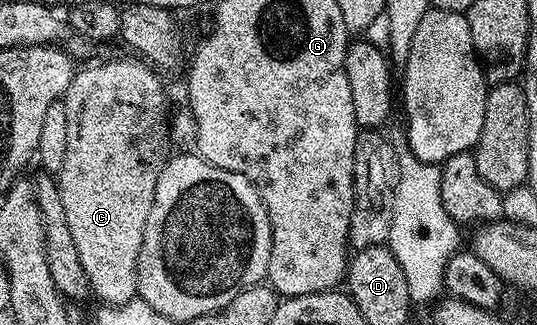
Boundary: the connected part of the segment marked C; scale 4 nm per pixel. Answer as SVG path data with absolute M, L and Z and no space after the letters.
M138 58L131 59L110 60L81 72L79 69L62 97L66 119L70 122L66 130L66 162L62 162L62 170L58 173L62 210L66 210L66 222L78 250L78 262L82 262L82 270L86 270L92 296L108 306L128 304L137 299L138 254L142 250L150 206L156 197L158 178L174 152L168 96L159 80L161 77L157 69Z

